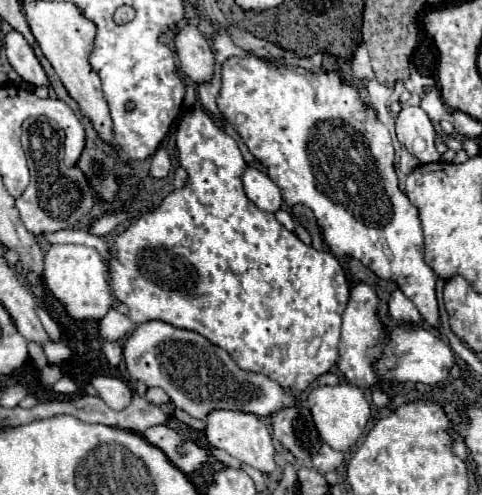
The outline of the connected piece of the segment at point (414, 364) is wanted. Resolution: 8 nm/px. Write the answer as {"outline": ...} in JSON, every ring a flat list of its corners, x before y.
{"outline":[[397,325,391,327,391,339,385,347,385,353,377,361,377,371,383,379,395,379,395,381,419,381,427,385,437,385,443,379,447,379,451,367,455,363,455,355,447,343,443,343,437,335,431,331,425,331,421,327,405,327]]}

